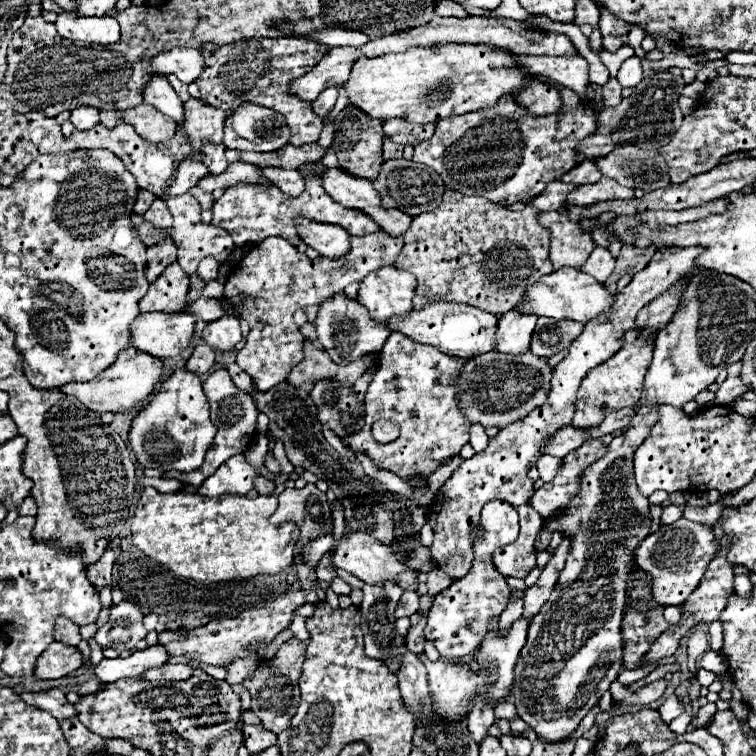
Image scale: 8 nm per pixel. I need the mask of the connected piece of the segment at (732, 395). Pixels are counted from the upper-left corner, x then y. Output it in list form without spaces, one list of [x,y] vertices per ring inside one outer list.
[[[739,362],[727,368],[729,376],[727,376],[727,380],[719,386],[719,390],[717,390],[717,398],[715,398],[715,404],[727,404],[727,406],[731,406],[739,396],[743,396],[745,386],[743,386],[743,382],[739,380],[739,368],[741,368]]]

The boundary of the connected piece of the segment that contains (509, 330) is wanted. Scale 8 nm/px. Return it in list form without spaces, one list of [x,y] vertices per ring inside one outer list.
[[[519,306],[511,308],[511,312],[499,318],[495,350],[507,352],[507,354],[527,352],[531,334],[535,330],[535,322],[537,322],[537,316],[523,316],[519,312]]]

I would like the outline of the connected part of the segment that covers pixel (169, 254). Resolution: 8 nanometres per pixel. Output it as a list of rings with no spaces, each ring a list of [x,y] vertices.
[[[167,236],[159,244],[147,248],[147,280],[153,282],[159,272],[163,272],[171,262],[177,260],[175,242]]]

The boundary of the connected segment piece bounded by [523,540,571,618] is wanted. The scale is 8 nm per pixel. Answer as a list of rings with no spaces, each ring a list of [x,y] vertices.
[[[561,540],[561,544],[551,554],[551,560],[541,570],[537,584],[525,588],[525,598],[523,598],[525,600],[525,612],[523,612],[523,616],[533,618],[539,612],[539,608],[545,604],[545,600],[549,598],[549,594],[551,594],[557,578],[559,578],[559,572],[563,570],[569,546],[571,546],[569,540]]]

